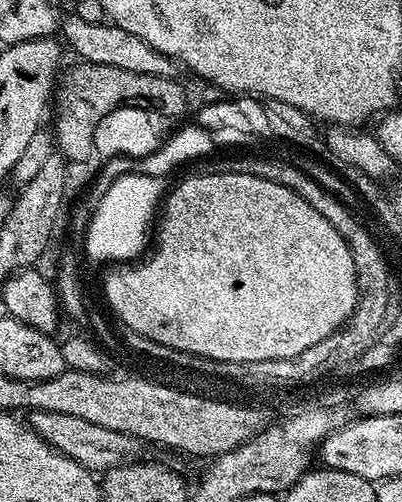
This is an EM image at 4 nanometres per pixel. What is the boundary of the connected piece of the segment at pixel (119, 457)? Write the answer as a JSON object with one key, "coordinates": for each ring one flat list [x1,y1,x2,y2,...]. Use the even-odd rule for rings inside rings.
{"coordinates":[[35,411,31,414,30,428,50,446,62,455,74,459,89,471,107,471,115,465,125,464,141,456,142,442,139,437,131,437,122,431,110,431,98,427,98,423,89,423,87,419,78,419,78,415,62,415,58,411]]}

